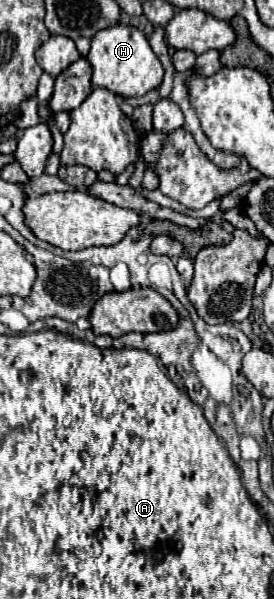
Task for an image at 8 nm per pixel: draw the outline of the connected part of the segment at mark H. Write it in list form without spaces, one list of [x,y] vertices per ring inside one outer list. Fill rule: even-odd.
[[[118,24],[106,30],[100,30],[92,38],[90,54],[86,56],[92,64],[92,86],[106,88],[118,96],[144,96],[146,92],[158,88],[164,78],[164,68],[158,60],[158,56],[152,52],[148,38],[136,30],[134,26]]]

